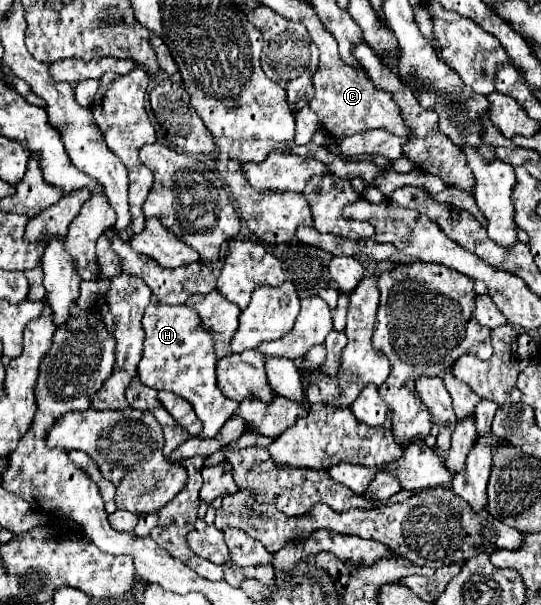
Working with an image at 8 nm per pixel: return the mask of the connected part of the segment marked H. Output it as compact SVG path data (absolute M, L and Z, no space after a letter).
M148 305L142 317L146 331L144 353L138 363L138 377L152 389L166 390L191 402L203 424L200 439L210 439L234 415L238 403L220 393L216 383L216 355L212 337L202 329L200 317L186 305Z

